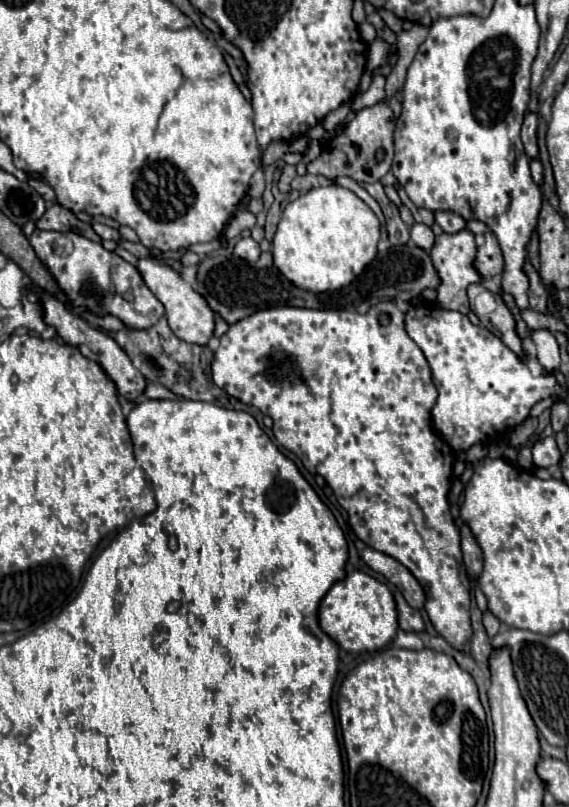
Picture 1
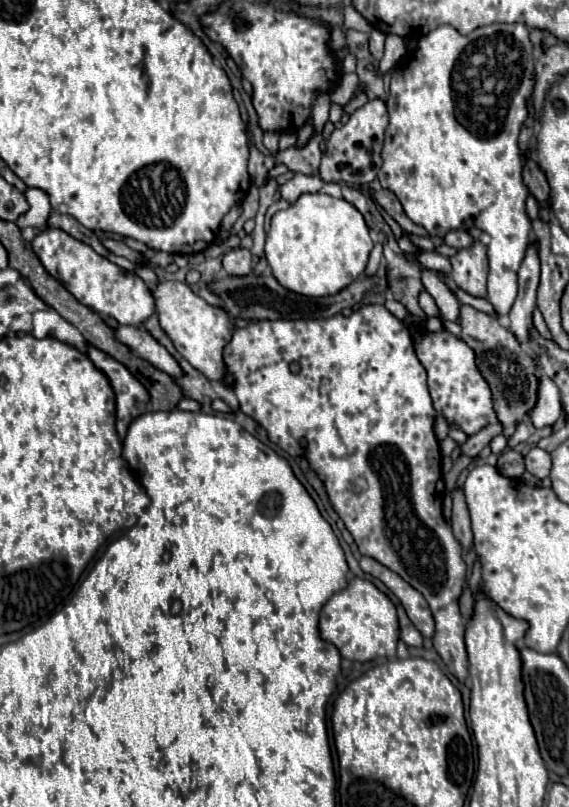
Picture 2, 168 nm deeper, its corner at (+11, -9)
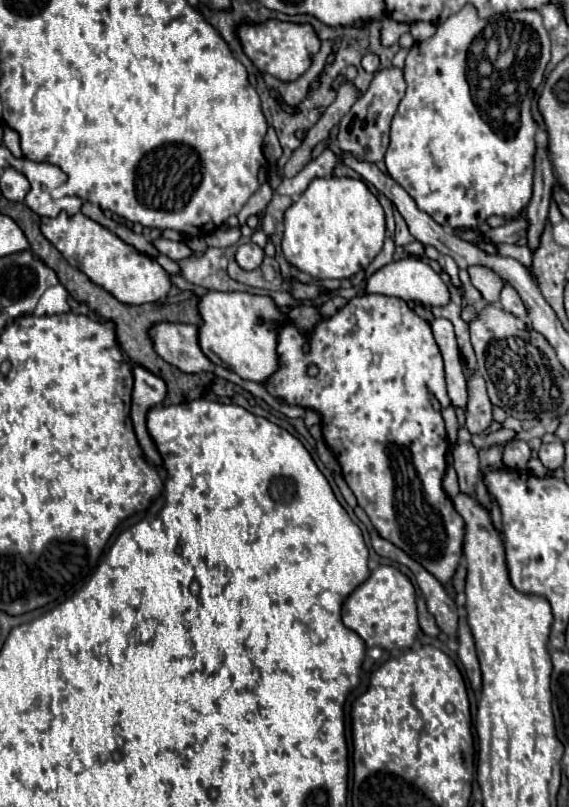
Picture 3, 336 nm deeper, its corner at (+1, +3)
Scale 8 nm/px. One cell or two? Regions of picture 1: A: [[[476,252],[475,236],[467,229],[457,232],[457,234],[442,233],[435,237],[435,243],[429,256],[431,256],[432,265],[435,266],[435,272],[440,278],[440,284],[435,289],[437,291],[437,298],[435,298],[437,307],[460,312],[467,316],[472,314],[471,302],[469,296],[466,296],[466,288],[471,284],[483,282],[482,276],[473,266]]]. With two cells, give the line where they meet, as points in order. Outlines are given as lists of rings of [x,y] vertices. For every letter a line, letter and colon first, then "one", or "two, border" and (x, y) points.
A: one

